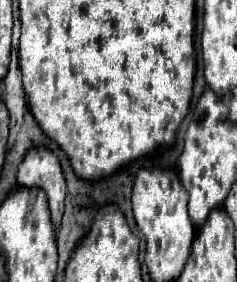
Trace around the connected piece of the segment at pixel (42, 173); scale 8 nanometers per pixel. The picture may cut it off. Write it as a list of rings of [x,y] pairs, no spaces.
[[[43,147],[31,149],[23,163],[19,165],[17,173],[19,185],[21,187],[41,187],[47,193],[47,203],[51,209],[51,219],[53,227],[61,227],[61,217],[63,217],[63,207],[65,207],[65,177],[59,165],[59,159]]]

